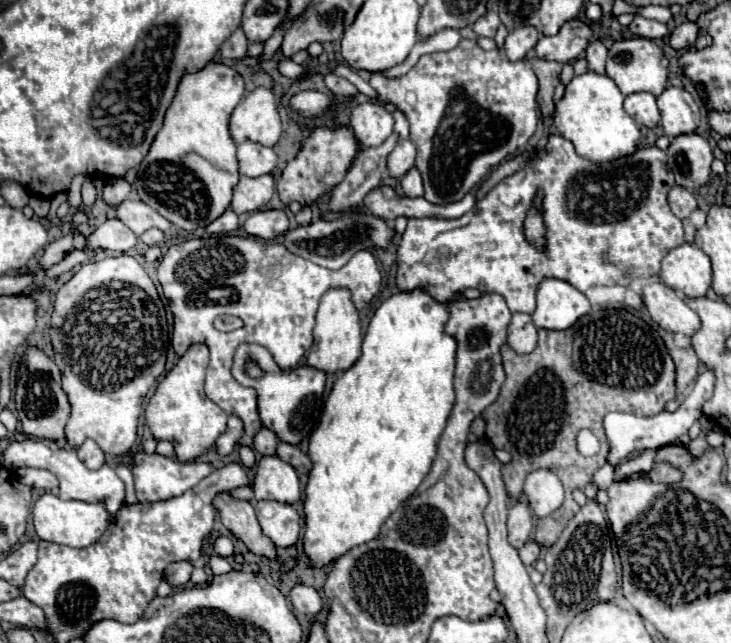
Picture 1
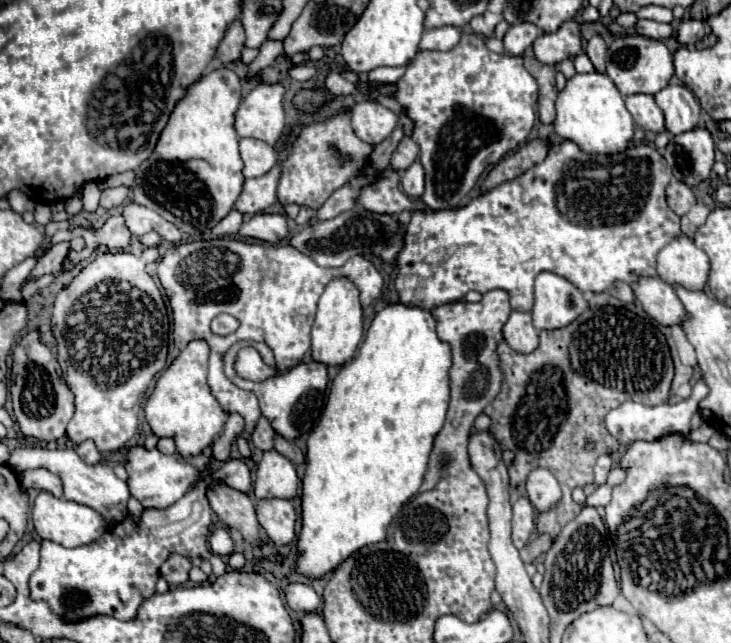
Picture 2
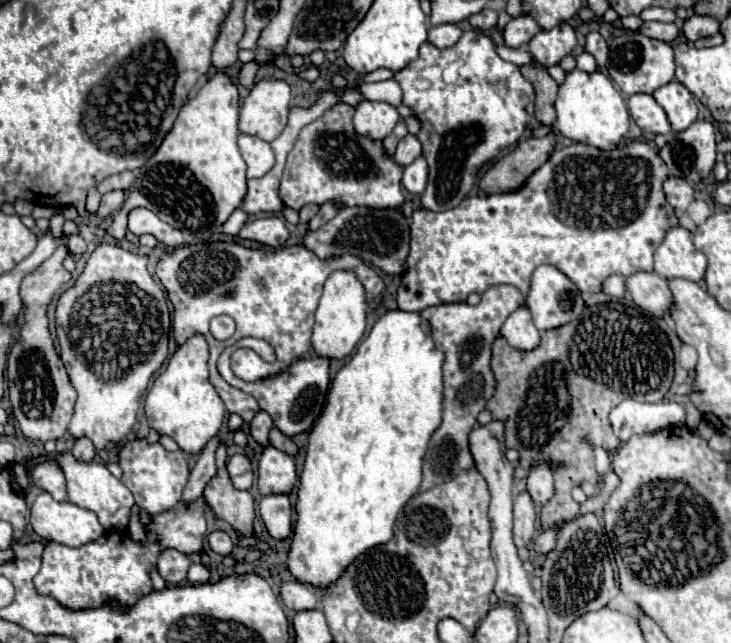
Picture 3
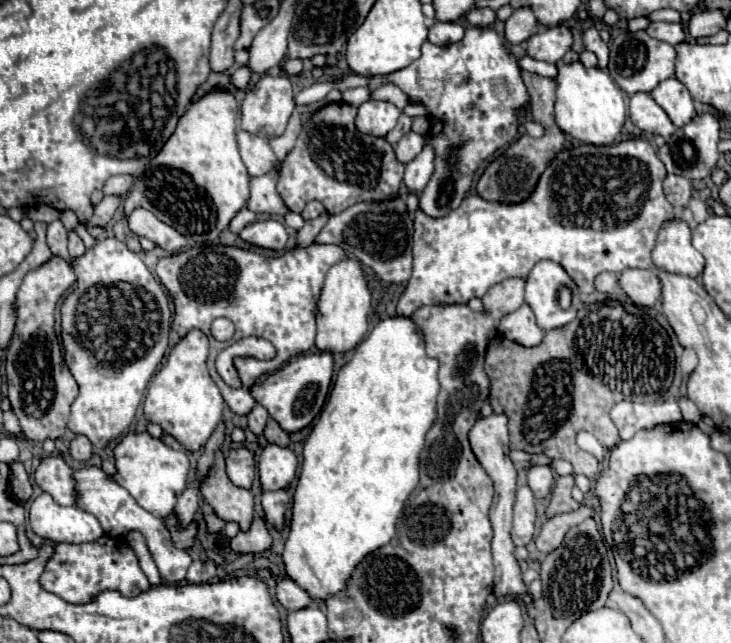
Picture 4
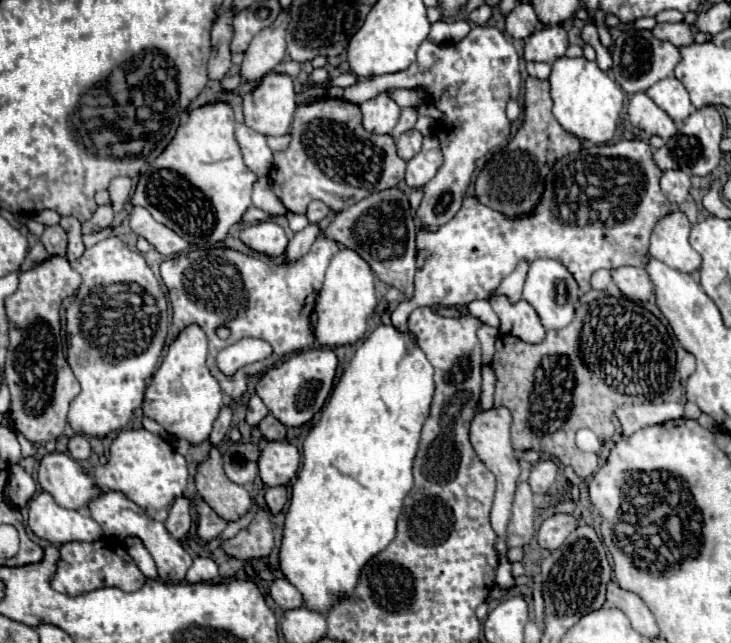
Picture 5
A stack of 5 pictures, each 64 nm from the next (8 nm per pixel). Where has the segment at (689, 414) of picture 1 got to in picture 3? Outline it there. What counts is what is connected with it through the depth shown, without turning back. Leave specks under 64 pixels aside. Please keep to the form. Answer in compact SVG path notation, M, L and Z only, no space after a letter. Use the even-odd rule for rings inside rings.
M622 400L612 412L610 412L610 424L614 428L614 434L626 442L634 434L644 432L656 432L666 426L684 426L684 410L676 402L658 402L658 404L646 404L636 400Z

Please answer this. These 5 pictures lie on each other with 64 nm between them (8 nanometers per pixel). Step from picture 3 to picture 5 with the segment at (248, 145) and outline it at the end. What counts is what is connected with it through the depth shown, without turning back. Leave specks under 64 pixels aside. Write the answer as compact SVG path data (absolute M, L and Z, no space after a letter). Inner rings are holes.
M240 124L236 126L236 140L242 148L246 166L258 176L266 176L268 168L272 166L272 150L266 146L266 138L246 124Z

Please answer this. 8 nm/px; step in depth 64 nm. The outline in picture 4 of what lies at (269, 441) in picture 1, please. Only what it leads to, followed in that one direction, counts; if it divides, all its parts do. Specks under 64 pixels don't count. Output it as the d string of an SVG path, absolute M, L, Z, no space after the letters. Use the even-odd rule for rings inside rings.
M256 404L256 406L250 410L250 414L248 414L248 428L250 428L256 436L262 434L264 424L266 424L266 418L268 418L266 408L264 408L262 404Z

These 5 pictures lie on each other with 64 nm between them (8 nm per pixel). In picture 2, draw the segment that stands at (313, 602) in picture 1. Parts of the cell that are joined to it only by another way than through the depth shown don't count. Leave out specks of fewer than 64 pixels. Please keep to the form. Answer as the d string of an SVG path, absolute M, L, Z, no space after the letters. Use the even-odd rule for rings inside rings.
M288 584L284 590L286 602L296 612L314 612L318 608L318 594L306 584Z

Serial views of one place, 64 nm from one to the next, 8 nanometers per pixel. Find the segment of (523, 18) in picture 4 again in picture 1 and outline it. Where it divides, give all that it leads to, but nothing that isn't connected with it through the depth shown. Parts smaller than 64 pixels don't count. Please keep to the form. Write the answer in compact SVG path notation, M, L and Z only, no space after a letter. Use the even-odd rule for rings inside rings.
M520 26L508 34L508 38L504 42L504 52L510 60L520 60L536 46L538 38L540 38L540 34L536 28Z

